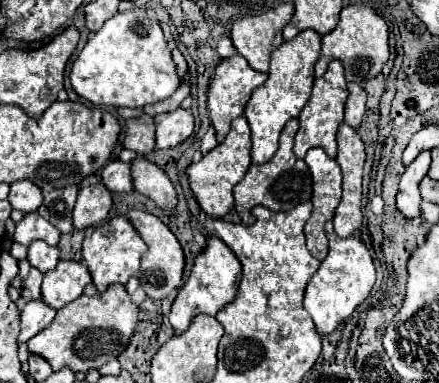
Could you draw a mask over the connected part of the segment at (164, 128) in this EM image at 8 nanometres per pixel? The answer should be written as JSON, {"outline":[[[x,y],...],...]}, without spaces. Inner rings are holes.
{"outline":[[[184,108],[154,116],[154,124],[156,148],[174,148],[194,134],[194,116]]]}

